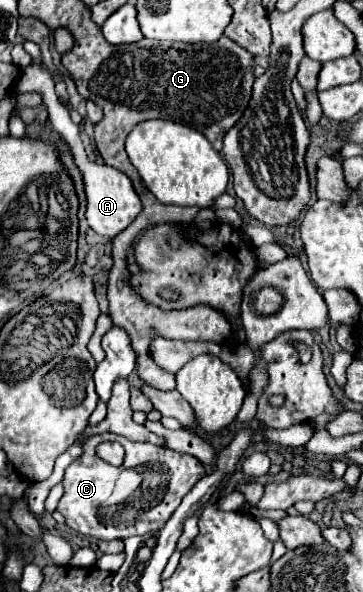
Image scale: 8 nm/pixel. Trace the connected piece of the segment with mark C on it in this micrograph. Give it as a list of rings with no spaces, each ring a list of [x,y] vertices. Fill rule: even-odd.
[[[101,433],[89,437],[83,445],[81,457],[75,459],[65,469],[63,477],[65,493],[57,505],[57,511],[65,517],[67,525],[73,531],[95,539],[113,541],[113,539],[127,539],[133,535],[145,535],[161,529],[169,521],[173,511],[179,507],[181,499],[203,477],[205,477],[205,467],[193,455],[177,453],[169,447],[155,447],[151,443],[133,443],[115,433]],[[93,441],[119,441],[125,447],[123,469],[137,469],[137,473],[143,477],[139,489],[135,489],[127,499],[119,503],[111,501],[115,475],[111,471],[111,465],[93,457]]]

